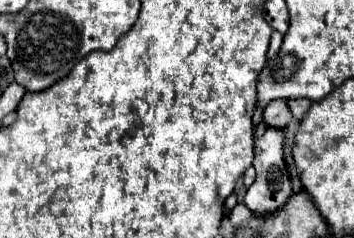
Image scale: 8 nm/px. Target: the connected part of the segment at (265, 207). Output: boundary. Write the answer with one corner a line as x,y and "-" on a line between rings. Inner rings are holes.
266,129
266,133
254,143
254,167
256,167
256,181
250,185
244,205
254,213
254,215
268,215
276,213
292,195
290,187
290,177
286,171
286,163
282,159
282,129

